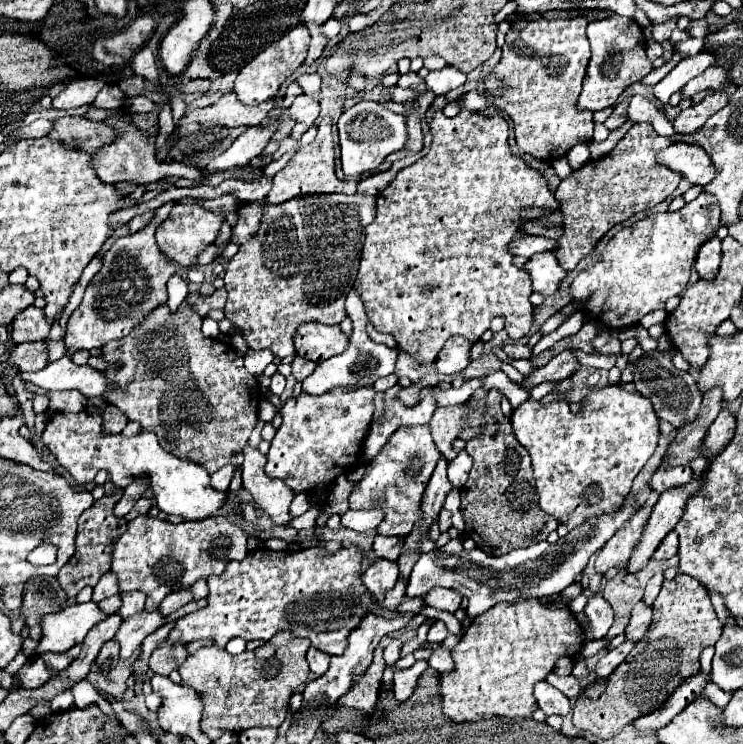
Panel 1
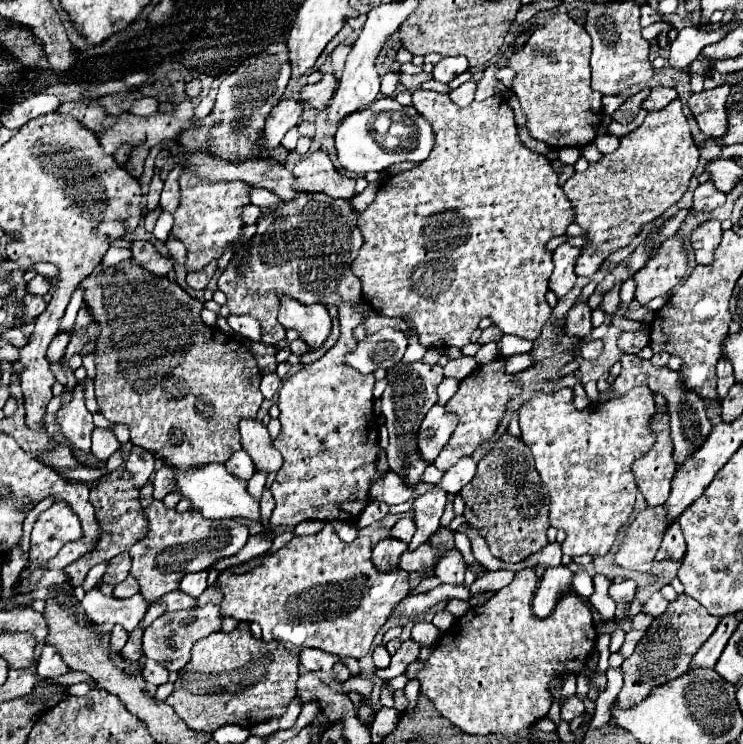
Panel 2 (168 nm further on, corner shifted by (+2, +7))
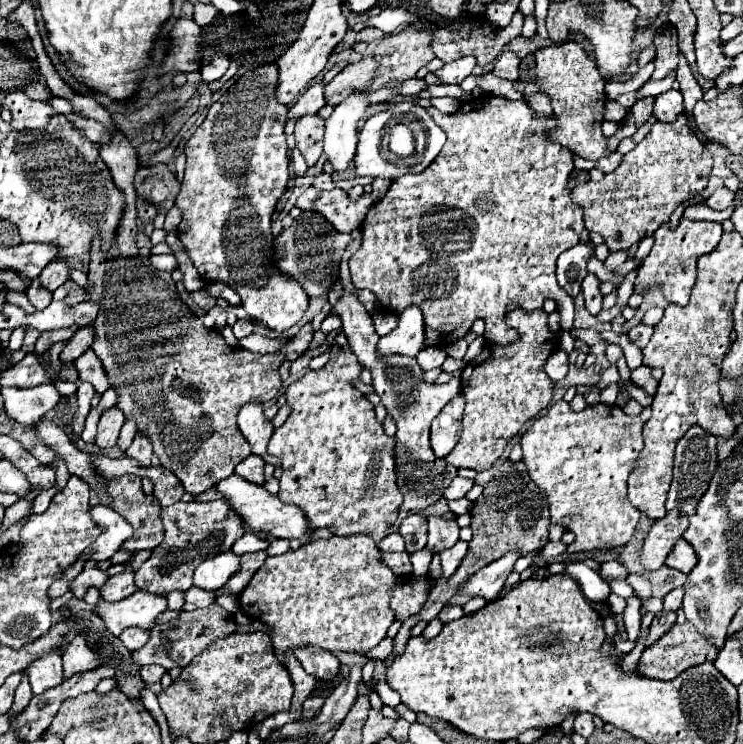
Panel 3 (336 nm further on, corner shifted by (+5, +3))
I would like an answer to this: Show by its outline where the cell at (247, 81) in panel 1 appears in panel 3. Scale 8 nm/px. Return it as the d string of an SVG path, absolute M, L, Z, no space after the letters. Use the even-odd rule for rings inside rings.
M263 64L247 70L209 108L205 120L201 122L201 126L197 126L197 130L185 144L183 152L187 156L187 166L175 204L183 212L183 220L177 226L177 238L183 242L201 278L231 284L241 296L241 302L251 318L265 322L269 330L285 332L303 318L307 310L307 294L293 278L283 276L273 266L273 262L269 262L273 252L271 214L275 212L277 198L285 192L289 180L289 160L283 132L289 108L277 102L277 74L277 64Z

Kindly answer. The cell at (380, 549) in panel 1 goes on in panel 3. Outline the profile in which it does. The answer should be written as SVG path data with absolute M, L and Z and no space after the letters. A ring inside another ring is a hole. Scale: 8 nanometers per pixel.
M409 514L399 526L399 534L405 538L409 554L421 550L427 542L427 518L419 514Z

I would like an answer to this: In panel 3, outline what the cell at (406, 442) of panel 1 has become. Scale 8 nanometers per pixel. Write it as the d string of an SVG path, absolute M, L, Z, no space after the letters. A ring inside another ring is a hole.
M457 396L449 404L445 404L445 408L435 416L431 424L431 448L435 454L439 454L439 458L445 458L459 440L463 408L463 396Z

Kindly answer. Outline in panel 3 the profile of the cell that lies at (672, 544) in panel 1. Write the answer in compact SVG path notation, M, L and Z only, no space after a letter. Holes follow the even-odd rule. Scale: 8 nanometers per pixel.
M679 538L677 540L677 546L673 546L673 550L669 552L669 558L665 560L665 566L689 574L693 570L693 564L695 562L697 562L695 550L683 538Z

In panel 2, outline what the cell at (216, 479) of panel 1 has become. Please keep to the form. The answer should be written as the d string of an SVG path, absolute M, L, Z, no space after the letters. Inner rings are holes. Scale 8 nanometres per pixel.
M244 450L232 454L232 458L226 462L226 468L228 468L230 474L234 474L234 476L238 476L242 480L250 480L252 474L256 472L252 458L248 458L248 454Z

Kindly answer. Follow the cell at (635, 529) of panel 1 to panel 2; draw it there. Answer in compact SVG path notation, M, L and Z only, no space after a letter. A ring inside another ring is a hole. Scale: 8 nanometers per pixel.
M666 506L646 508L640 512L626 530L626 538L614 556L616 564L638 572L650 572L656 550L660 548L668 526L670 522Z

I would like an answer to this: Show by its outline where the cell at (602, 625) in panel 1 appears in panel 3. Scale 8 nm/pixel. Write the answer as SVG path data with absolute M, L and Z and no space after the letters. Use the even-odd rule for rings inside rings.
M617 560L603 562L599 574L603 576L603 580L605 580L607 584L611 584L613 580L623 580L623 578L627 578L627 570L625 570Z

